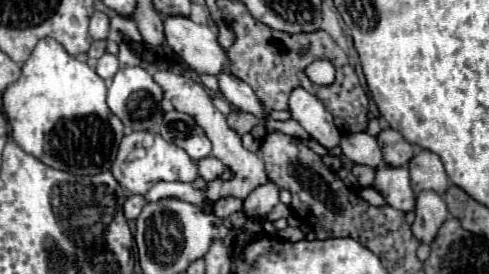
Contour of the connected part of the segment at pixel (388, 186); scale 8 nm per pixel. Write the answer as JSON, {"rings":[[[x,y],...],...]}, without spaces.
{"rings":[[[380,166],[376,168],[376,182],[374,188],[384,196],[386,204],[390,204],[396,210],[412,212],[416,208],[416,194],[410,186],[410,174],[408,168],[392,168],[392,166]]]}

